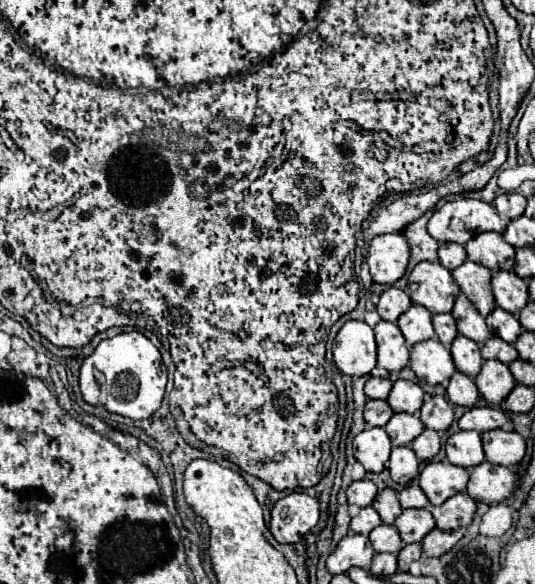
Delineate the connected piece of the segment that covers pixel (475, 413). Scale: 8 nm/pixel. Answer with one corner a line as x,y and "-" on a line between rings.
473,407
459,419
459,427
461,429
473,429
477,433
485,433
485,431
503,427
507,421
509,421
509,417
501,409

